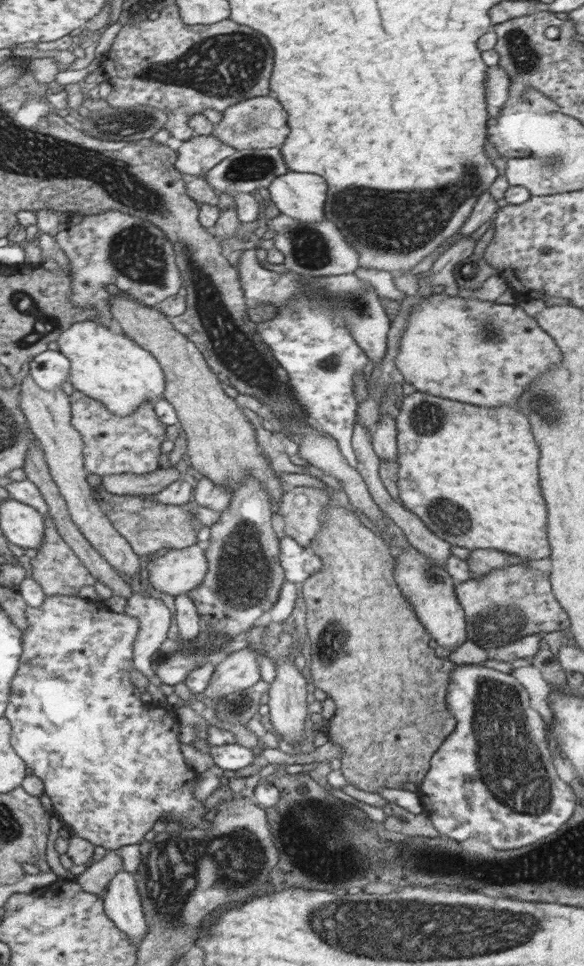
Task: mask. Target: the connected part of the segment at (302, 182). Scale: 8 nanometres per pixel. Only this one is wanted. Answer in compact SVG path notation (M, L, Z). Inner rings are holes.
M288 171L268 186L272 202L281 214L302 224L322 222L327 199L327 182L318 174Z

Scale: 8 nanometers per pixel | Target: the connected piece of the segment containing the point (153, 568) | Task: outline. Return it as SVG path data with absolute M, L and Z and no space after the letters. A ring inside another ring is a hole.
M202 544L165 550L147 564L149 582L156 589L177 597L194 590L204 580L208 561Z

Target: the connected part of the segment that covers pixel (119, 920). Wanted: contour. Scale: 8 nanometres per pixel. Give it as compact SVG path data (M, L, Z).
M119 871L109 882L104 895L106 912L110 918L132 943L137 944L149 929L133 874Z

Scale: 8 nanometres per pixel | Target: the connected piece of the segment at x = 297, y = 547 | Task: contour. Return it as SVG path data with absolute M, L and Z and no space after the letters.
M284 537L279 540L280 564L285 570L286 580L305 581L322 568L322 557L316 555L311 546L303 547L296 540Z

